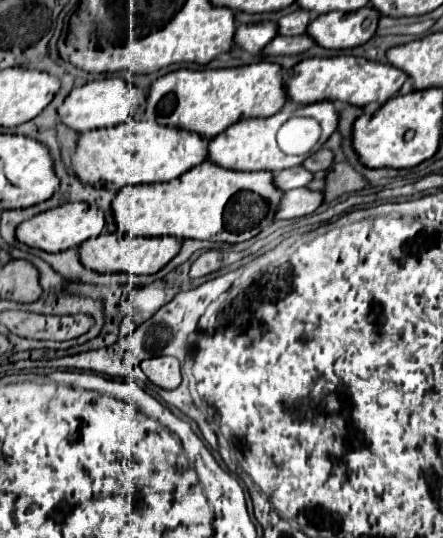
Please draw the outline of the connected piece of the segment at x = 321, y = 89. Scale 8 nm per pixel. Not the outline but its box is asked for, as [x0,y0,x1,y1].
[286,56,406,106]

